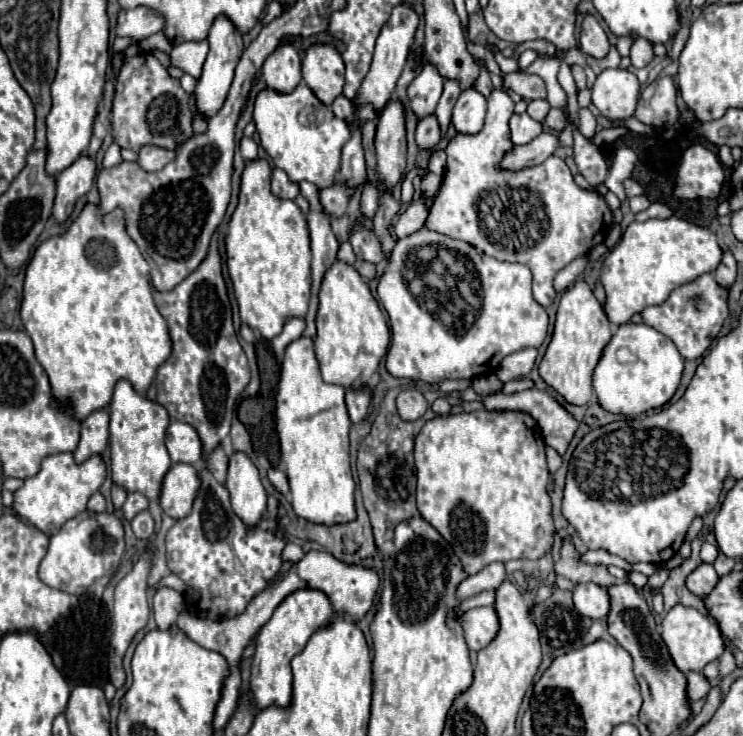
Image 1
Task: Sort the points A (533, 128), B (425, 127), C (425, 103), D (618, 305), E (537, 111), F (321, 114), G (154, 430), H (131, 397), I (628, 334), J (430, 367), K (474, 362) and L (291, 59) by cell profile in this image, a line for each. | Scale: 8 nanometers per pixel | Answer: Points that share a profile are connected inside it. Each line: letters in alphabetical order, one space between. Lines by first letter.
A
B
C
D
E
F
G H
I
J K
L

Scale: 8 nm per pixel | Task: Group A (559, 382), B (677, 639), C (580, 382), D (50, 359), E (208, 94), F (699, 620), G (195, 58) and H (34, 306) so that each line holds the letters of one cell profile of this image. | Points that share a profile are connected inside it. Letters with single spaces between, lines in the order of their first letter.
A C
B F
D H
E
G

